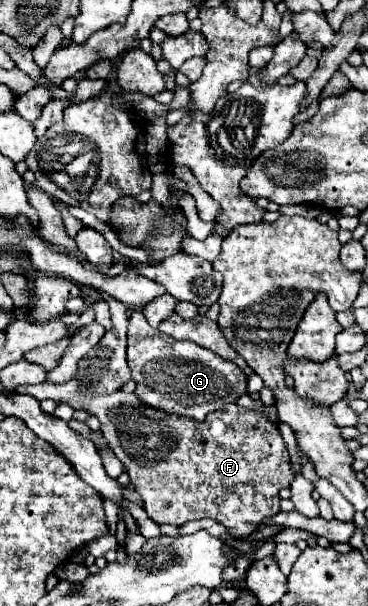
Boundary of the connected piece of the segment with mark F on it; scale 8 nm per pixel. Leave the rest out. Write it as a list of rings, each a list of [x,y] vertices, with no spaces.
[[[69,380],[65,384],[41,382],[37,386],[21,386],[17,392],[29,394],[37,400],[51,398],[57,402],[67,402],[75,410],[85,410],[97,416],[109,448],[123,462],[125,472],[131,476],[131,484],[145,502],[145,512],[157,524],[183,526],[189,520],[213,518],[223,526],[227,526],[233,536],[247,536],[267,516],[279,512],[279,490],[287,488],[293,480],[293,472],[289,466],[289,452],[277,430],[277,424],[275,422],[271,424],[269,418],[261,418],[261,414],[245,410],[237,404],[227,406],[223,410],[215,410],[201,424],[201,422],[189,422],[187,418],[169,418],[159,410],[149,410],[149,406],[139,402],[135,394],[125,394],[125,392],[91,394],[89,388],[77,380]]]

